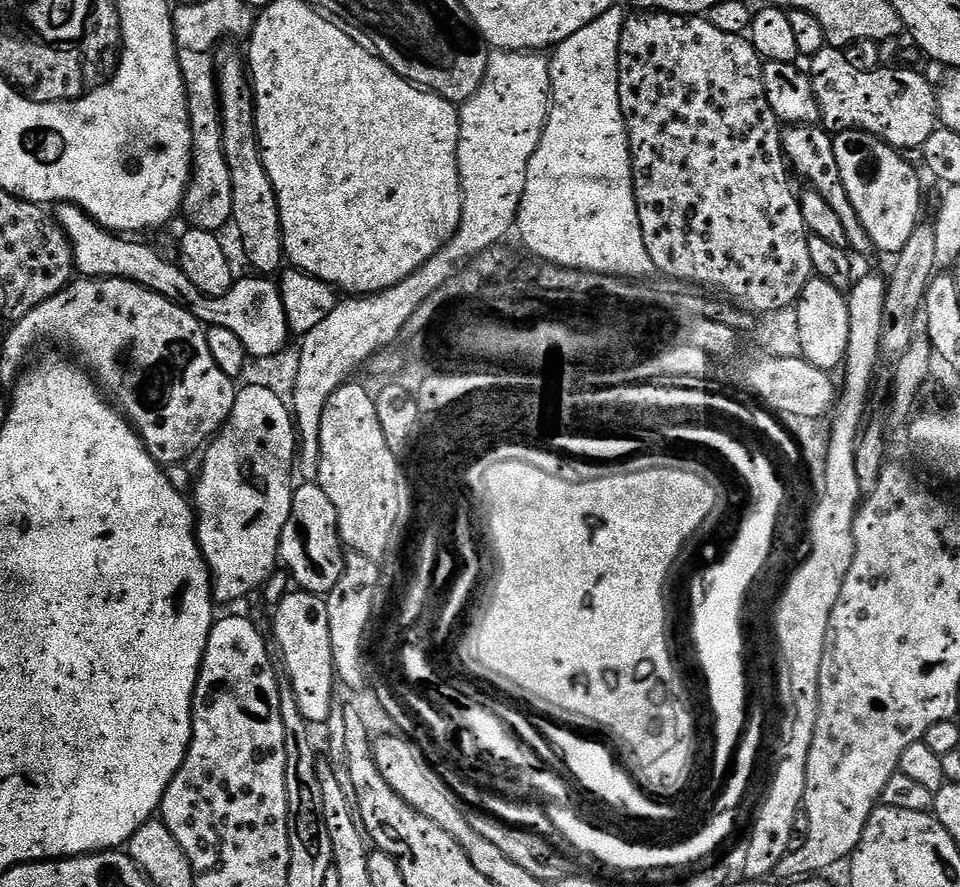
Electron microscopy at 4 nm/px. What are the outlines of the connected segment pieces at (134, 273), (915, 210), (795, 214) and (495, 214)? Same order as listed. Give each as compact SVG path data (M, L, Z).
M57 204L54 215L72 244L74 268L81 277L122 278L154 290L194 314L200 324L208 328L223 326L225 330L231 330L242 341L242 346L246 346L249 356L266 358L289 347L290 333L283 300L279 287L268 281L271 279L260 274L248 274L245 280L237 279L233 282L226 294L207 296L202 294L202 290L198 290L198 286L194 286L194 282L190 282L190 278L186 278L175 259L167 260L166 257L159 256L150 245L140 241L143 239L125 238L123 235L109 232L76 204Z
M837 132L834 136L834 158L838 158L838 170L842 173L842 186L846 186L846 194L850 194L850 202L854 202L854 210L866 226L866 234L870 234L873 249L878 253L900 253L912 232L921 223L920 217L920 176L903 160L901 153L891 148L885 140L871 136L868 132Z
M643 10L632 15L625 19L622 26L618 98L622 106L624 125L628 127L628 149L632 152L632 181L638 206L638 222L642 226L646 250L650 250L656 272L673 282L685 280L688 284L709 284L710 287L717 288L717 293L723 294L753 314L782 311L783 308L795 305L806 282L814 275L808 245L810 233L804 225L797 193L792 193L792 184L788 181L790 168L780 146L782 125L774 110L770 110L770 102L766 98L765 61L754 50L751 39L726 34L726 30L718 30L718 26L711 24L703 15L673 16L670 12Z
M493 51L488 58L486 74L482 86L466 103L459 105L460 109L460 141L458 142L458 170L460 171L460 189L462 190L462 218L455 234L448 243L434 254L410 278L398 282L398 286L387 288L370 296L359 298L344 298L337 303L329 316L314 330L310 330L299 341L298 349L301 354L296 393L291 411L294 413L294 423L298 433L298 472L304 475L308 482L315 481L320 474L320 427L322 426L322 410L326 410L326 402L334 390L349 383L356 372L369 363L372 356L384 349L391 349L401 339L403 326L409 321L414 310L425 302L440 286L445 285L451 276L458 271L461 262L471 261L473 257L482 254L488 247L501 243L503 235L512 225L515 225L516 215L520 212L520 199L526 190L526 170L534 150L544 133L544 123L548 121L548 110L552 87L547 55L535 52L501 52Z

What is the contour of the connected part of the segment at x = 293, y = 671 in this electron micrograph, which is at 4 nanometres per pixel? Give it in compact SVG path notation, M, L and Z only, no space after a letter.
M303 590L289 591L274 608L276 621L272 628L276 631L276 644L284 655L283 671L287 672L294 698L298 698L298 710L302 710L309 725L324 726L330 718L338 681L334 654L330 646L330 614L325 597Z

